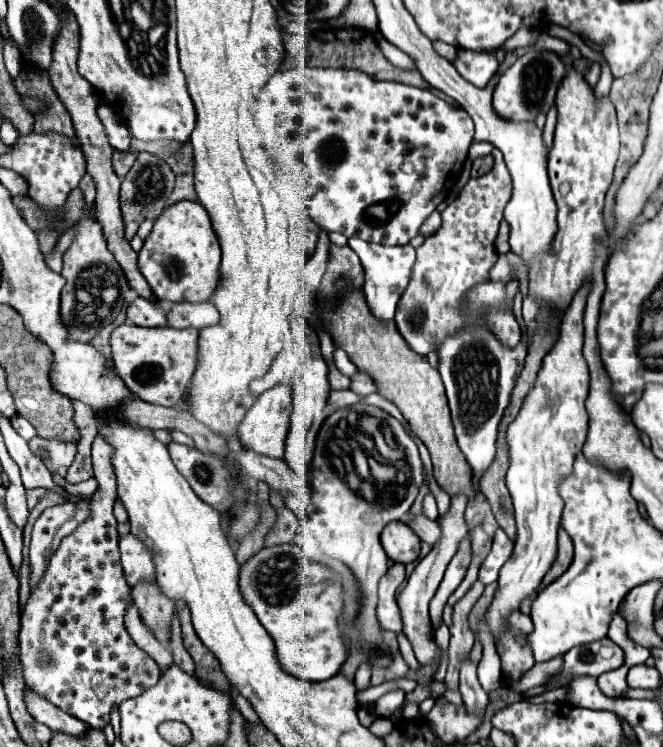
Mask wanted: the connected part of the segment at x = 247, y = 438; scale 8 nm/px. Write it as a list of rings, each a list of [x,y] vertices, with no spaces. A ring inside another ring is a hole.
[[[282,381],[276,387],[264,391],[256,399],[256,403],[248,409],[246,417],[242,419],[242,423],[238,427],[240,441],[256,453],[264,453],[268,457],[282,459],[284,443],[288,437],[288,429],[290,429],[290,415],[292,415],[292,385],[290,385],[290,381]]]

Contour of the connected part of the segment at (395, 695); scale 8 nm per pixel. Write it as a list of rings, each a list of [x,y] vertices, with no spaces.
[[[400,689],[382,695],[376,701],[376,715],[378,717],[384,717],[384,719],[390,719],[404,705],[404,701],[406,701],[406,693],[400,691]]]

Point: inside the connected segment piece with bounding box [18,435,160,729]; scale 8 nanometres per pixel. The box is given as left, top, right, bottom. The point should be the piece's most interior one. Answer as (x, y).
(75, 651)

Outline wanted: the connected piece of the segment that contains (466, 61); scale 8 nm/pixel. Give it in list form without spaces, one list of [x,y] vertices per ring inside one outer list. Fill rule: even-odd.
[[[458,51],[458,57],[454,61],[454,67],[458,73],[476,87],[486,87],[494,71],[498,69],[498,61],[494,55],[478,53],[478,51]]]

